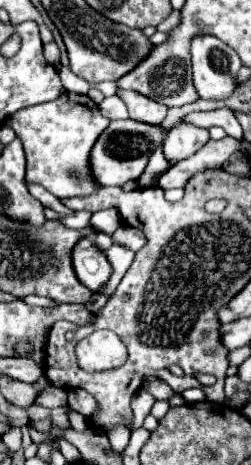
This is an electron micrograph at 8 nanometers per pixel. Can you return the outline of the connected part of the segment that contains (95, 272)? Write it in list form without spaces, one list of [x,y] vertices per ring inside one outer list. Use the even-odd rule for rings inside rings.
[[[82,238],[72,252],[74,270],[80,282],[90,288],[92,292],[100,292],[102,286],[110,280],[112,264],[108,262],[106,254],[94,244],[92,238]]]

